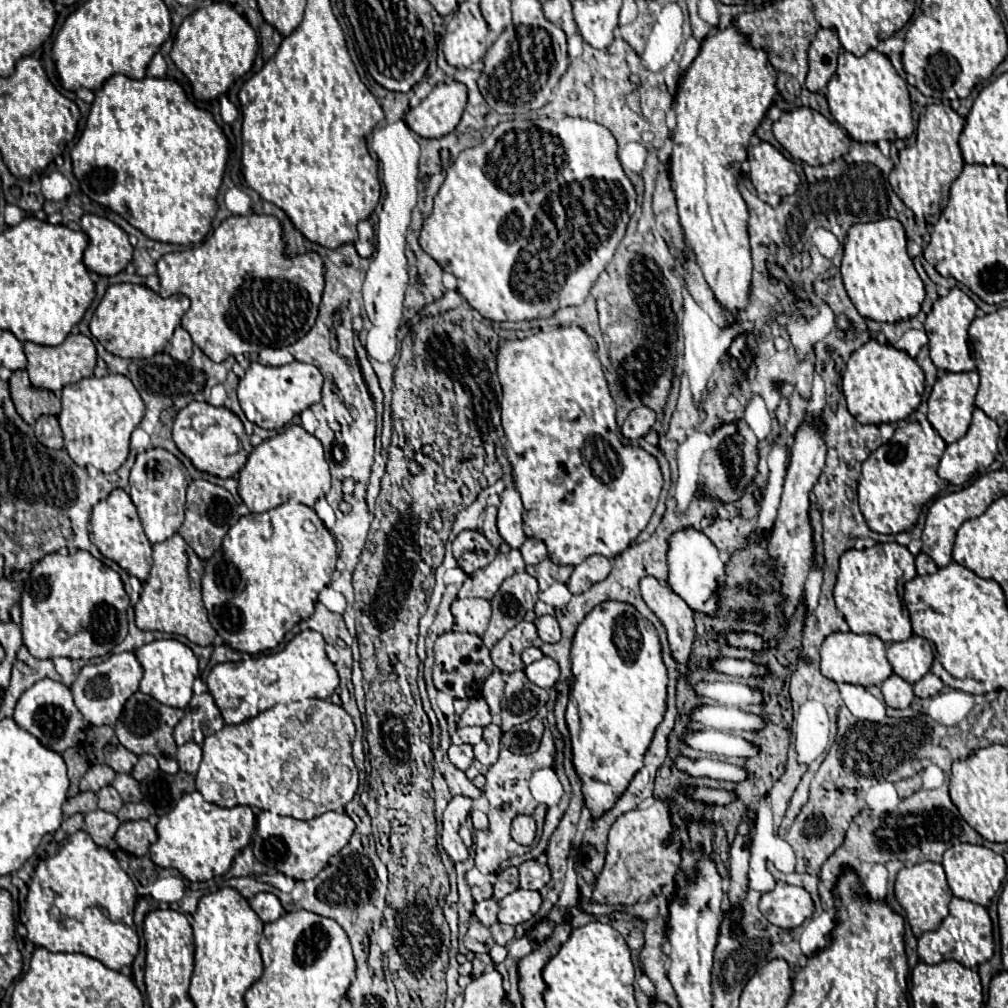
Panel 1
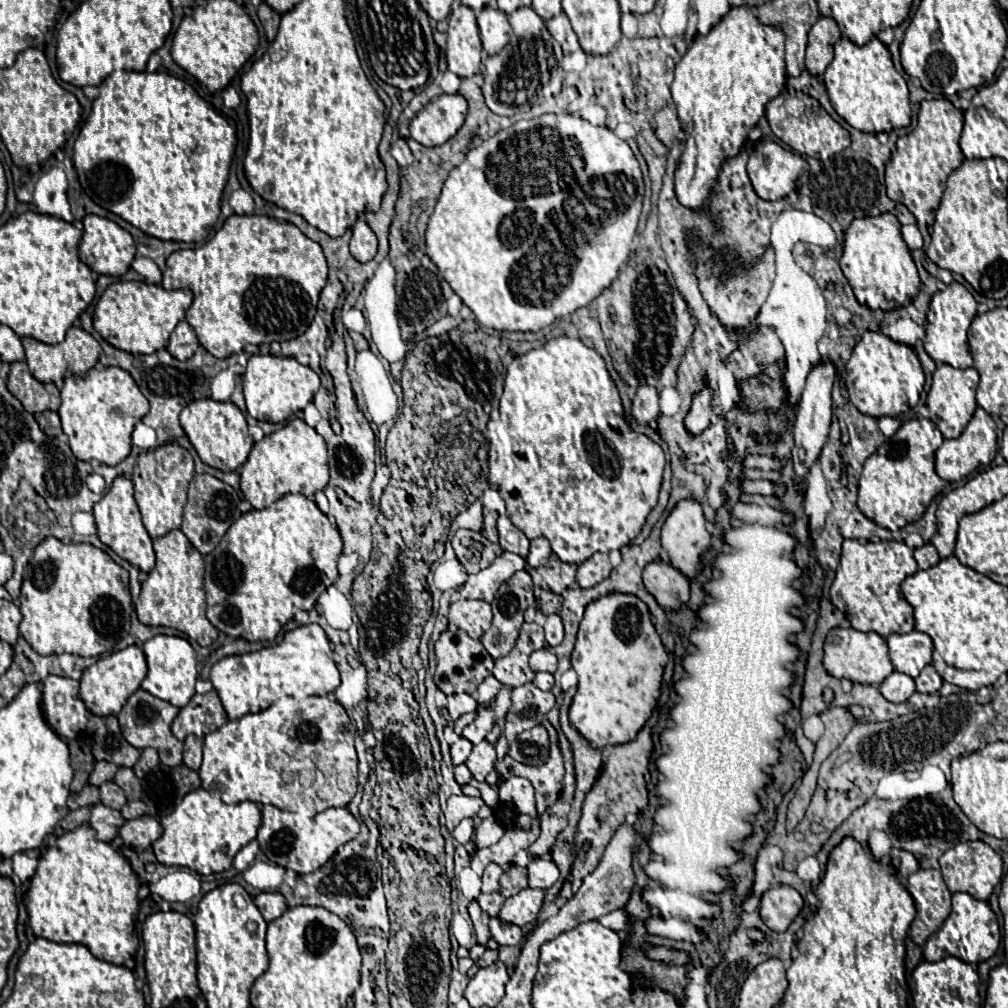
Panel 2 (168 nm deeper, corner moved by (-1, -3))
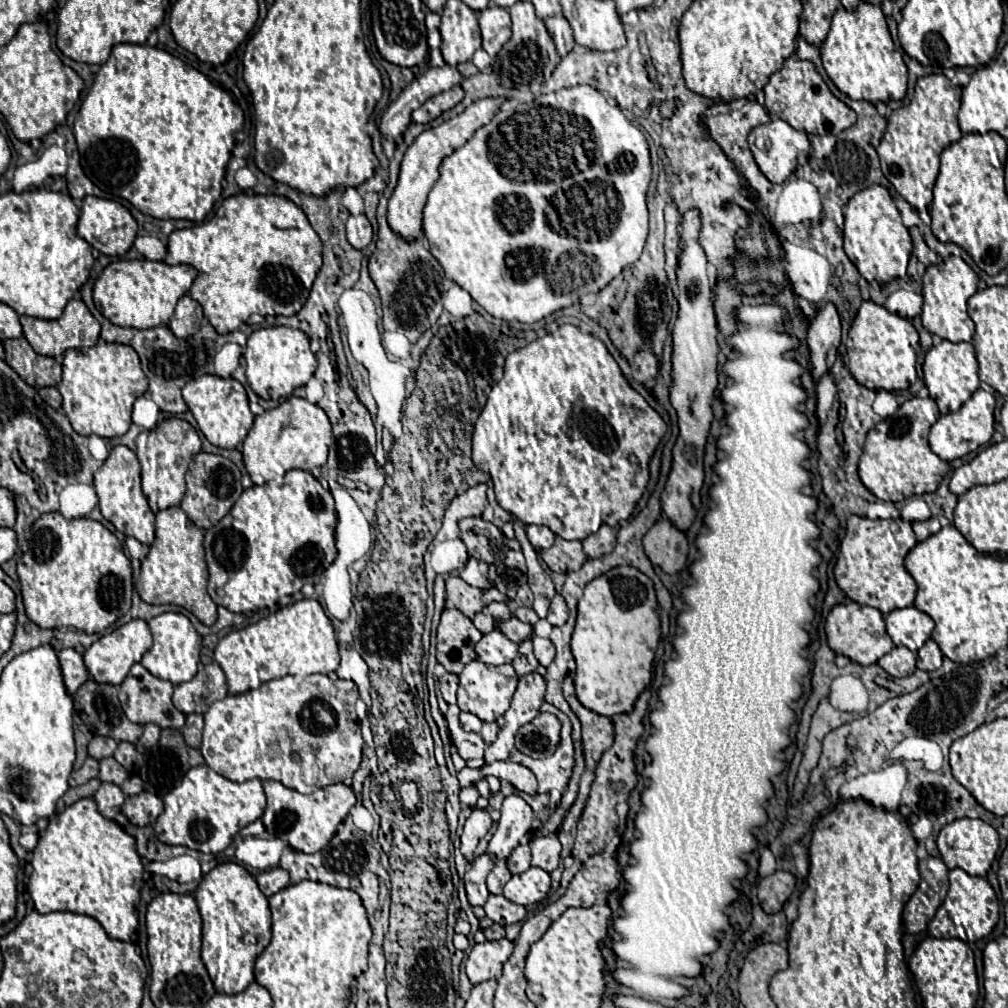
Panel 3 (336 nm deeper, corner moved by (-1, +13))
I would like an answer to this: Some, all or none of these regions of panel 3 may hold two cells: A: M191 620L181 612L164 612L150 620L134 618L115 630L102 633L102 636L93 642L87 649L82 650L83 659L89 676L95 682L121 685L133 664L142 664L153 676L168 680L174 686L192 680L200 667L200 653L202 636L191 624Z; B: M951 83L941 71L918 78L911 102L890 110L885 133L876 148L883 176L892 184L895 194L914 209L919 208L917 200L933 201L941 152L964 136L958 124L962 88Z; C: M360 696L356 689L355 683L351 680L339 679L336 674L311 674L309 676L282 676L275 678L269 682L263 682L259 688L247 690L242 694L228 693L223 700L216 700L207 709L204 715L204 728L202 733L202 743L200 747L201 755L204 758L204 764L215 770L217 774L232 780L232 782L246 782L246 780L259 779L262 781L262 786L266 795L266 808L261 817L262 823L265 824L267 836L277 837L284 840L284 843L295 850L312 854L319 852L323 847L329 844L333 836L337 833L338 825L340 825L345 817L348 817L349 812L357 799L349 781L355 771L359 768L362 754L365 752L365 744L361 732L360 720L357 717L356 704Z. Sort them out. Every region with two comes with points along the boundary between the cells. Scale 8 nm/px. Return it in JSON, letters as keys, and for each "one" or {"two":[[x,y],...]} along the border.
{"A":{"two":[[148,621],[147,625],[152,643],[140,657],[140,662]]},"B":"one","C":{"two":[[262,781],[276,779],[301,793],[309,793],[339,781],[348,782]]}}

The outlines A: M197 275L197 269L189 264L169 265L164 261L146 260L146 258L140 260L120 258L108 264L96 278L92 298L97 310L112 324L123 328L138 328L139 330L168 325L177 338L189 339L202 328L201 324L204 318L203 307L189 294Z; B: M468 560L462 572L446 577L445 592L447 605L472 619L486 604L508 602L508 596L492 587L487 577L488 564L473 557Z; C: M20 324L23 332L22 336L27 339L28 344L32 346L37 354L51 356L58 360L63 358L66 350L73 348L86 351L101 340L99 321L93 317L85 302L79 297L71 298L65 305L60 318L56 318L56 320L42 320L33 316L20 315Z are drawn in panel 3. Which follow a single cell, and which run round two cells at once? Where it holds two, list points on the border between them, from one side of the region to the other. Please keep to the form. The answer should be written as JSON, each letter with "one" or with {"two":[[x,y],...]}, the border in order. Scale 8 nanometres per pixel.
{"A":{"two":[[188,294],[183,295],[176,302],[168,324]]},"B":{"two":[[456,574],[475,587],[484,590],[492,587]]},"C":"one"}

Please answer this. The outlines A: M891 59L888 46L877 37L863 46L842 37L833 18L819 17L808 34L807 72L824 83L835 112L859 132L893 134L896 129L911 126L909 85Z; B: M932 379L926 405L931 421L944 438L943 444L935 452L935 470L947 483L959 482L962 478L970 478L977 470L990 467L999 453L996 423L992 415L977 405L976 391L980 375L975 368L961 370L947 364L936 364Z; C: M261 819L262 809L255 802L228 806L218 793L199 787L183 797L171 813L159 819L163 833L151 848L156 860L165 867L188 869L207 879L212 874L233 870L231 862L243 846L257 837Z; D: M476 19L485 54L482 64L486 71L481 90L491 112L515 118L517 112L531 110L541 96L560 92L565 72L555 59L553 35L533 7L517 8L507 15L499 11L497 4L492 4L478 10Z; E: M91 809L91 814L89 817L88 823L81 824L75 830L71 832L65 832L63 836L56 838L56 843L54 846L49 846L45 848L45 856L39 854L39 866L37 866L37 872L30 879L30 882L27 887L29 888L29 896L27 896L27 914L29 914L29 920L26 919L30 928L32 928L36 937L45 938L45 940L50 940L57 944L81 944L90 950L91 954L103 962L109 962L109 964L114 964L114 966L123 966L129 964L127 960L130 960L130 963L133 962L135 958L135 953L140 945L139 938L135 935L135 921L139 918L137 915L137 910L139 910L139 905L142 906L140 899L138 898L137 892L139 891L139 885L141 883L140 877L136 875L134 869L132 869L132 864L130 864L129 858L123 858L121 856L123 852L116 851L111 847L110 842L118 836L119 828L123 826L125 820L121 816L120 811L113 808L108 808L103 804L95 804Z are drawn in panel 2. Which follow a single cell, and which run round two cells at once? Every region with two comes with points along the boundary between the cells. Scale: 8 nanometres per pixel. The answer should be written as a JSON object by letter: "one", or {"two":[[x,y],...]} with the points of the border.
{"A":{"two":[[842,37],[833,46],[834,56],[824,70],[821,79]]},"B":{"two":[[977,406],[970,420],[958,436],[944,440]]},"C":"one","D":{"two":[[508,15],[507,19],[511,31],[507,43],[496,53],[485,56]]},"E":{"two":[[88,823],[99,839],[109,843]]}}

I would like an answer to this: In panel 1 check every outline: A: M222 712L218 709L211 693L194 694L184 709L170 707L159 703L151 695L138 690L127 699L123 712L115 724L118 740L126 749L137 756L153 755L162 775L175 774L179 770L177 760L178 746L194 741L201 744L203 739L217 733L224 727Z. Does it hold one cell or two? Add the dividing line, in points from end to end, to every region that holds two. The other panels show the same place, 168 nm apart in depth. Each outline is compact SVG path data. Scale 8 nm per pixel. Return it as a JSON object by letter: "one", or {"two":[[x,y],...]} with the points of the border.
{"A":{"two":[[183,709],[182,718],[173,727],[172,731],[174,742],[177,746]]}}

